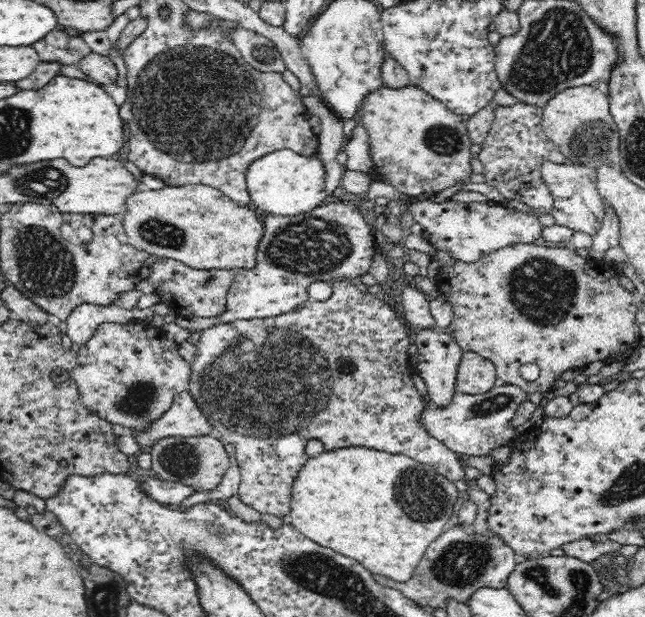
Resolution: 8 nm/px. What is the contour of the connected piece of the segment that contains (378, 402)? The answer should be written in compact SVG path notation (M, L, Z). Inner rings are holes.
M334 280L330 284L334 292L324 302L308 300L302 307L290 313L273 316L272 318L236 320L236 322L230 322L230 324L216 324L212 328L203 330L196 344L196 356L190 361L191 380L188 392L198 403L198 407L210 422L210 425L213 426L218 440L224 445L231 444L234 446L232 461L236 466L239 466L241 472L241 481L237 490L240 502L244 506L254 508L261 515L271 514L283 519L291 514L292 486L294 486L302 466L306 464L306 460L310 460L310 456L306 456L306 446L310 444L312 438L324 445L324 452L361 447L379 452L388 452L389 454L402 453L422 464L434 467L442 476L446 476L452 481L464 478L464 469L460 464L458 454L436 440L424 425L425 402L418 393L409 367L408 350L410 350L410 344L412 343L411 335L398 308L392 303L387 304L381 295L360 291L360 288L350 280Z

